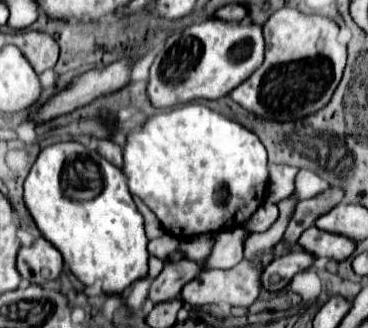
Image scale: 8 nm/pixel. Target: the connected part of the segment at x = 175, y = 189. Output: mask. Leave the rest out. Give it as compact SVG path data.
M199 103L157 113L149 117L139 131L127 135L123 145L123 175L127 177L131 195L141 197L143 203L157 215L163 229L175 237L219 233L245 223L263 203L269 179L267 151L257 135L237 121L231 121Z

